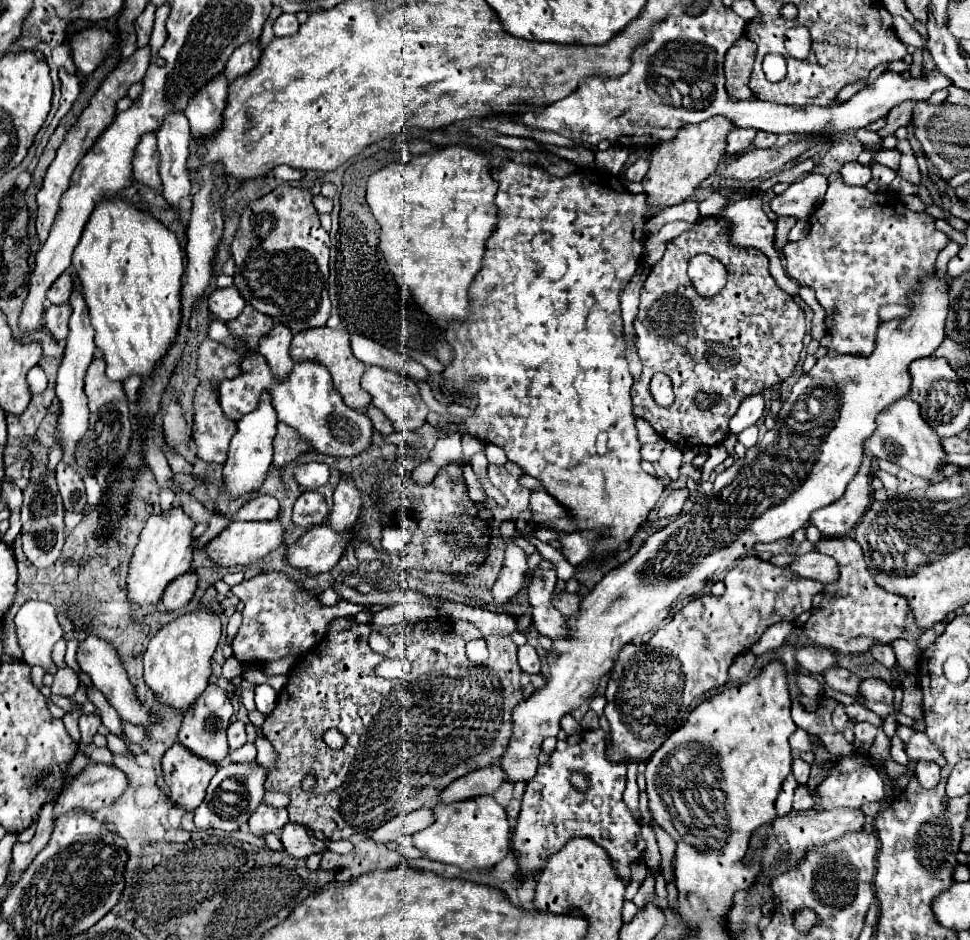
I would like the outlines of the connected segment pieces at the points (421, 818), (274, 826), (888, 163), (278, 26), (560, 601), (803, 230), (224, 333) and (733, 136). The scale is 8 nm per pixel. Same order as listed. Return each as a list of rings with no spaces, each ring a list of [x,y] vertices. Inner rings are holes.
[[[418,809],[407,815],[400,815],[388,823],[384,823],[380,829],[368,833],[370,839],[386,843],[392,839],[398,839],[400,835],[412,835],[424,827],[428,827],[434,819],[434,813],[430,809]]]
[[[262,803],[256,813],[250,817],[248,827],[256,837],[264,837],[268,833],[280,831],[288,823],[288,811],[286,809],[274,809]]]
[[[882,149],[876,153],[874,161],[882,167],[888,167],[888,169],[894,169],[898,171],[898,163],[900,163],[900,151],[898,149]]]
[[[282,13],[276,21],[274,21],[274,35],[276,37],[288,37],[292,33],[298,33],[298,19],[296,15],[290,13]]]
[[[566,591],[558,593],[558,595],[552,599],[552,605],[554,605],[556,609],[560,609],[562,615],[572,615],[572,613],[576,613],[578,603],[580,603],[578,595],[570,595],[570,593],[566,593]]]
[[[797,221],[796,225],[791,229],[788,234],[789,242],[797,242],[806,237],[809,231],[808,221]]]
[[[214,319],[214,321],[210,321],[210,325],[208,325],[208,337],[210,339],[214,339],[214,341],[222,341],[224,345],[230,345],[232,347],[232,335],[230,335],[230,331],[228,331],[228,327],[226,327],[226,323],[222,323],[220,319]]]
[[[734,129],[734,131],[730,131],[726,137],[726,151],[724,151],[726,157],[748,151],[752,145],[754,133],[756,133],[756,129]]]

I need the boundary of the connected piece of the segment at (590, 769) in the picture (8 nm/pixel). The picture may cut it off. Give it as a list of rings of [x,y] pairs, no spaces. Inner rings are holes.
[[[602,727],[584,731],[580,743],[572,747],[564,741],[558,741],[550,761],[540,765],[536,777],[526,785],[522,811],[518,815],[516,827],[512,829],[512,851],[518,865],[516,879],[538,879],[544,865],[548,863],[548,855],[560,851],[574,837],[588,837],[606,849],[616,867],[616,875],[620,875],[624,885],[628,885],[632,881],[630,865],[642,859],[646,843],[640,835],[640,825],[634,821],[622,801],[624,787],[626,765],[614,765],[606,759],[606,739]],[[572,771],[582,771],[588,775],[590,789],[586,793],[578,793],[570,785]]]

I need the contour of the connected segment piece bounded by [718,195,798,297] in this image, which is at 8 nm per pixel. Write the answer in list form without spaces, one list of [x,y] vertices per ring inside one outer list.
[[[760,195],[742,199],[742,201],[738,201],[738,203],[730,203],[730,205],[726,207],[726,211],[724,211],[722,215],[718,215],[718,217],[726,219],[726,221],[730,223],[730,245],[732,245],[732,247],[742,247],[742,249],[754,247],[754,249],[760,249],[762,253],[766,253],[766,257],[770,259],[770,263],[772,263],[772,267],[774,267],[774,275],[772,275],[772,277],[776,279],[776,283],[778,283],[788,295],[796,297],[796,295],[798,295],[798,283],[796,283],[794,279],[790,279],[790,277],[784,273],[784,269],[782,269],[780,257],[778,257],[778,253],[776,253],[776,249],[774,249],[776,223],[774,223],[772,219],[768,219],[768,215],[764,213]]]

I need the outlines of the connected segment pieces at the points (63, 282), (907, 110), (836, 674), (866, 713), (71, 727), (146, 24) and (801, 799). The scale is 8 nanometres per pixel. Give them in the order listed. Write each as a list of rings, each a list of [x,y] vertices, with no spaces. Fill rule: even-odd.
[[[64,273],[52,283],[52,287],[48,291],[48,301],[54,305],[62,305],[68,301],[70,291],[72,291],[72,281],[70,281],[70,275]]]
[[[906,101],[906,103],[894,107],[894,109],[888,113],[886,125],[884,125],[884,129],[878,131],[878,135],[880,135],[880,137],[888,137],[888,135],[894,135],[894,131],[896,131],[898,127],[908,127],[908,123],[912,121],[912,109],[914,109],[914,105],[916,105],[914,101]]]
[[[834,665],[832,669],[824,671],[824,673],[822,673],[822,677],[824,677],[824,681],[826,681],[832,689],[842,691],[842,693],[848,693],[848,695],[852,695],[852,697],[860,699],[856,693],[858,693],[858,685],[860,685],[860,681],[862,681],[862,679],[860,679],[858,675],[854,675],[854,673],[850,673],[850,671],[846,671],[846,669],[838,667],[838,665]]]
[[[858,703],[848,705],[848,707],[846,707],[846,713],[848,713],[848,717],[850,717],[850,721],[852,721],[852,723],[868,721],[868,723],[872,723],[874,727],[882,727],[882,723],[884,723],[884,717],[880,717],[880,715],[872,713],[870,709],[866,709],[866,707],[858,705]]]
[[[81,710],[66,713],[62,718],[65,725],[66,731],[69,733],[70,737],[77,743],[80,742],[81,734],[78,727],[78,718],[80,717]]]
[[[148,3],[144,11],[140,13],[140,17],[136,19],[134,29],[136,29],[136,47],[138,49],[148,45],[148,39],[150,39],[150,33],[152,33],[152,25],[154,25],[154,11],[156,11],[156,7],[152,3]]]
[[[798,787],[796,793],[794,793],[794,809],[806,811],[806,809],[812,809],[812,807],[814,807],[814,799],[812,799],[808,787]]]

